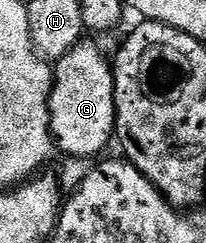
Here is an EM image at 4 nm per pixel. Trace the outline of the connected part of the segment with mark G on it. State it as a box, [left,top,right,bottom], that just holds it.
[47,40,115,159]

